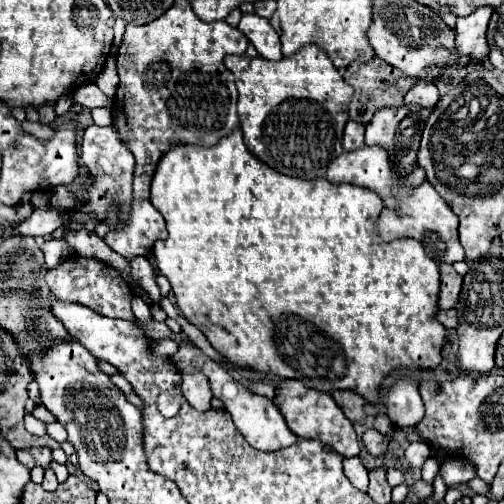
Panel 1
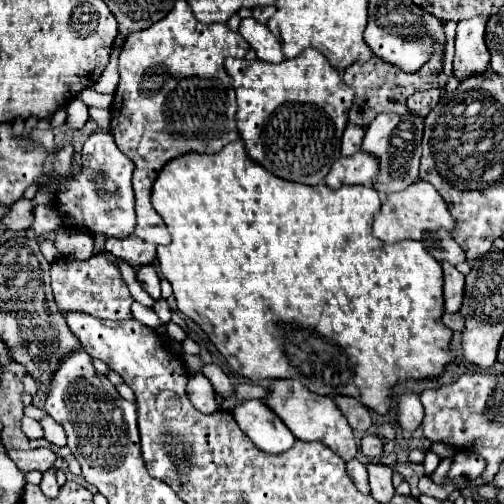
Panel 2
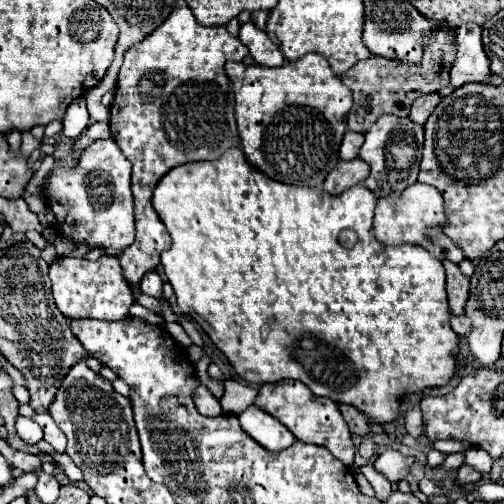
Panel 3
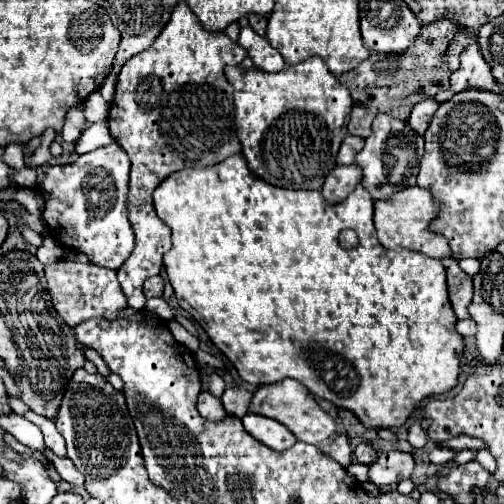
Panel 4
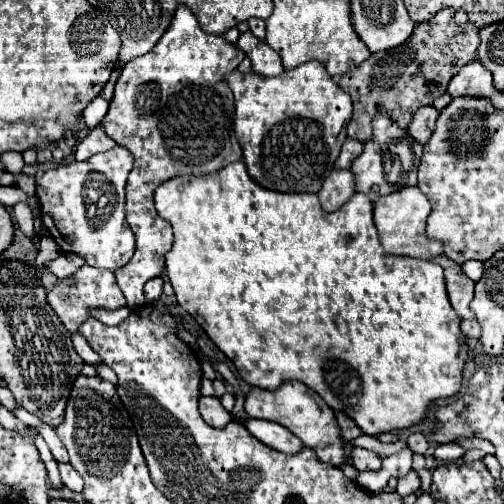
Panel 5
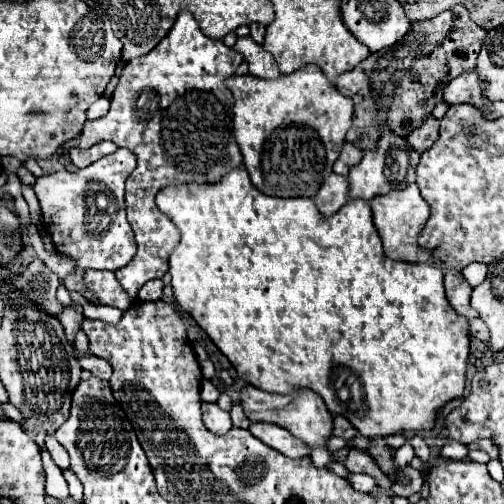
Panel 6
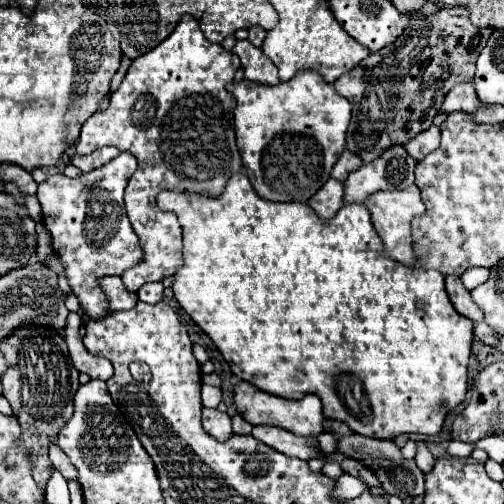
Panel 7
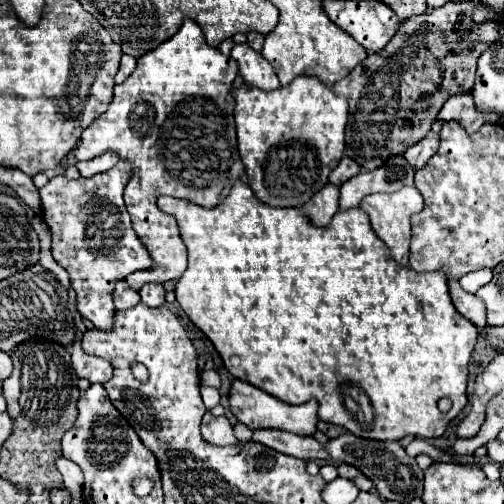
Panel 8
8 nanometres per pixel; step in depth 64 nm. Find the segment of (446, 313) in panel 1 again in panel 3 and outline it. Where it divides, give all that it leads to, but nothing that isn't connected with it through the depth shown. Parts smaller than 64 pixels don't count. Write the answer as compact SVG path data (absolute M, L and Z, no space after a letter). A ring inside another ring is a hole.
M450 316L450 326L460 336L466 336L470 332L470 320L468 320L468 316Z

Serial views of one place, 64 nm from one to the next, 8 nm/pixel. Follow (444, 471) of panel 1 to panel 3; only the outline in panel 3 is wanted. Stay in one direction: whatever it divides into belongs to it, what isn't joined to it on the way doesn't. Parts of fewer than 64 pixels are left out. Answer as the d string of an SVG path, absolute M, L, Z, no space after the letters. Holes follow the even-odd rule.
M470 448L464 452L464 464L474 468L480 474L488 474L492 468L492 460L488 456L488 452L480 450L480 448Z

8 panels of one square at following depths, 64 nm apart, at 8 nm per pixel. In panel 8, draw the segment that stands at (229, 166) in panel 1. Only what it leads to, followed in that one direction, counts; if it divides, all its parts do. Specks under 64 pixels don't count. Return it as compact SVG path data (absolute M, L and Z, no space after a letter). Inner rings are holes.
M238 178L238 180L234 182L234 186L230 188L230 194L228 194L218 206L214 206L214 208L202 208L202 206L198 206L198 204L194 204L194 202L190 202L190 200L180 200L180 198L172 198L172 196L160 196L160 198L158 198L158 208L160 208L162 212L168 212L168 214L174 214L174 216L176 216L178 226L180 226L180 236L182 236L186 248L188 248L188 268L186 268L186 272L182 274L182 278L176 282L176 290L174 290L176 300L178 300L178 304L182 306L182 310L188 314L188 318L212 340L212 344L216 346L218 354L220 354L222 360L224 360L224 366L228 368L228 372L230 372L234 378L244 380L244 382L250 382L252 386L256 386L256 388L260 388L260 390L264 390L264 392L268 392L268 394L272 394L272 396L284 400L284 402L288 402L288 404L302 404L302 402L306 402L306 400L310 400L310 398L316 398L318 404L320 404L320 408L318 408L318 418L320 418L320 420L332 422L332 424L338 424L338 426L344 426L344 428L346 428L348 432L352 432L354 436L360 436L360 438L374 438L374 440L400 440L400 438L404 438L404 436L408 436L408 434L412 434L412 436L424 436L424 438L438 438L438 436L442 436L442 434L446 432L450 420L466 406L468 360L470 360L470 354L472 354L474 344L476 344L476 338L478 338L478 328L476 328L470 320L466 320L464 316L460 316L460 314L456 312L456 308L454 308L454 304L452 304L452 300L450 300L450 294L448 294L446 278L444 278L440 272L414 272L412 268L404 268L404 266L396 264L396 260L392 260L388 248L386 248L384 242L376 236L376 232L372 230L370 218L368 218L368 214L366 214L362 208L348 208L348 210L344 210L344 212L338 212L338 214L334 216L334 220L332 220L328 226L316 226L312 220L308 220L308 216L306 216L300 208L272 208L272 206L268 206L268 204L262 204L262 202L254 196L252 188L250 188L244 180L240 180L240 178ZM444 396L448 396L448 398L452 400L452 408L450 408L446 414L438 410L438 400L444 398Z

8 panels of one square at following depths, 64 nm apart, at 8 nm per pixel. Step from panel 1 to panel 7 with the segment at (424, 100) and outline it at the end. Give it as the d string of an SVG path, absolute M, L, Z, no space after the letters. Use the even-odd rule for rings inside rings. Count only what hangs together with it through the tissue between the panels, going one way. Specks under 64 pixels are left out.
M432 124L428 130L416 134L412 140L408 140L408 142L406 142L406 150L408 150L408 154L410 154L412 158L422 160L428 152L436 150L438 144L440 144L440 128Z

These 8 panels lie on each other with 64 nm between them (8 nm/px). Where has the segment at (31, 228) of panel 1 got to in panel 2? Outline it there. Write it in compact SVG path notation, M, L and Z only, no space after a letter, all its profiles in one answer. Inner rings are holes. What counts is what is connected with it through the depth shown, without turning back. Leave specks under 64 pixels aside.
M36 206L34 208L34 224L30 226L30 230L36 234L36 236L44 236L48 232L54 232L62 226L62 218L60 218L60 212L54 208L54 206Z

